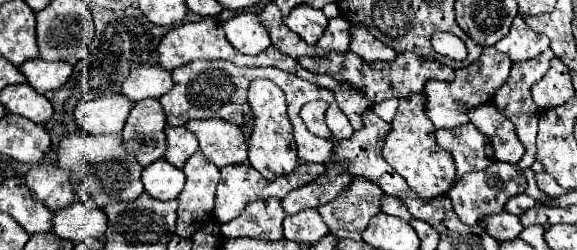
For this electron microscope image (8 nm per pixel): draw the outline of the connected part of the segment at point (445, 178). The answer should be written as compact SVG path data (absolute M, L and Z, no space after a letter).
M412 94L400 100L400 106L392 120L392 134L388 134L386 138L382 156L420 198L428 200L432 196L446 194L450 190L450 186L456 180L456 168L454 168L452 154L436 144L436 136L434 136L436 128L430 122L430 118L424 114L424 104L426 104L424 94Z

